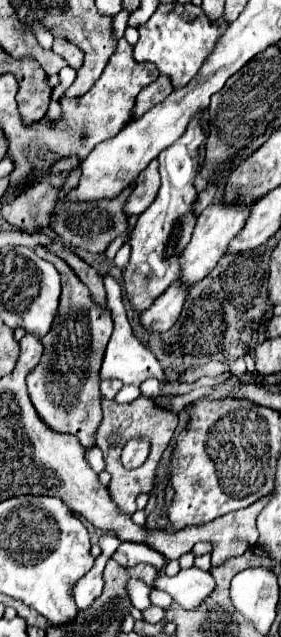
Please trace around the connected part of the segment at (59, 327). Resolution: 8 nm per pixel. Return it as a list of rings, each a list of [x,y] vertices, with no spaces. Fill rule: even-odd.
[[[42,244],[36,246],[36,254],[52,262],[60,272],[62,296],[52,330],[40,338],[44,344],[44,356],[34,372],[28,374],[28,392],[40,418],[46,420],[50,428],[74,434],[82,446],[94,446],[94,432],[102,418],[98,372],[106,344],[112,336],[112,318],[108,310],[90,300],[90,290],[60,256],[54,256],[54,252]]]

